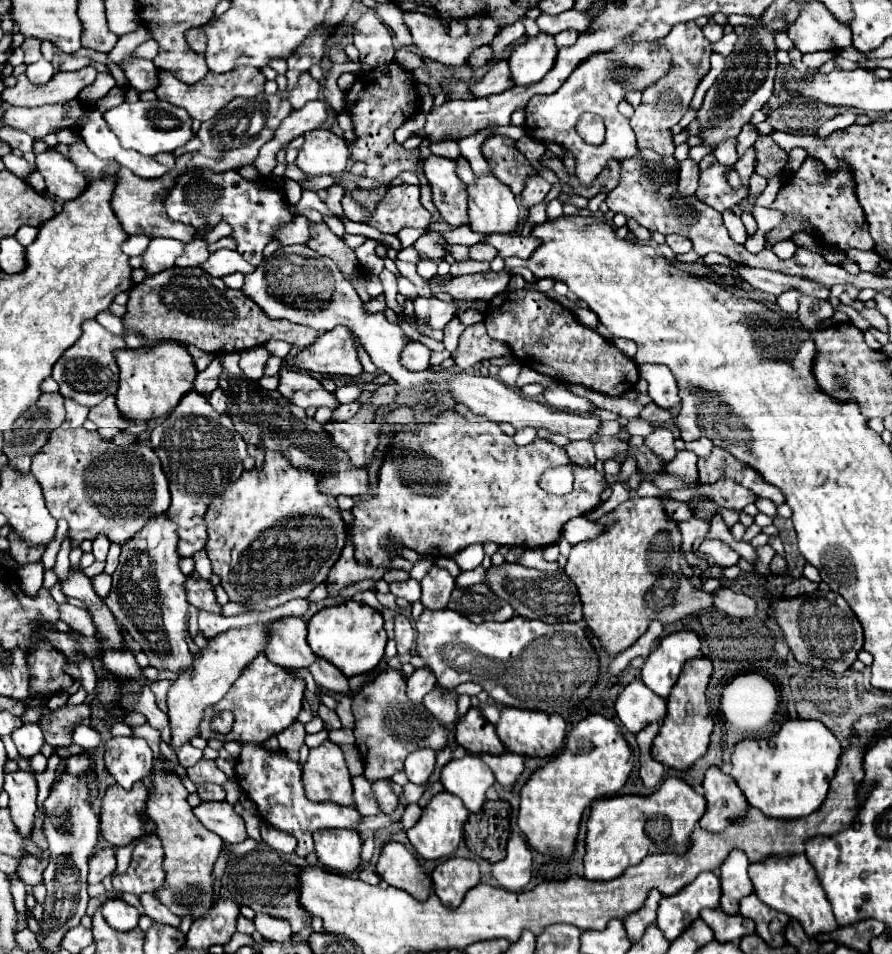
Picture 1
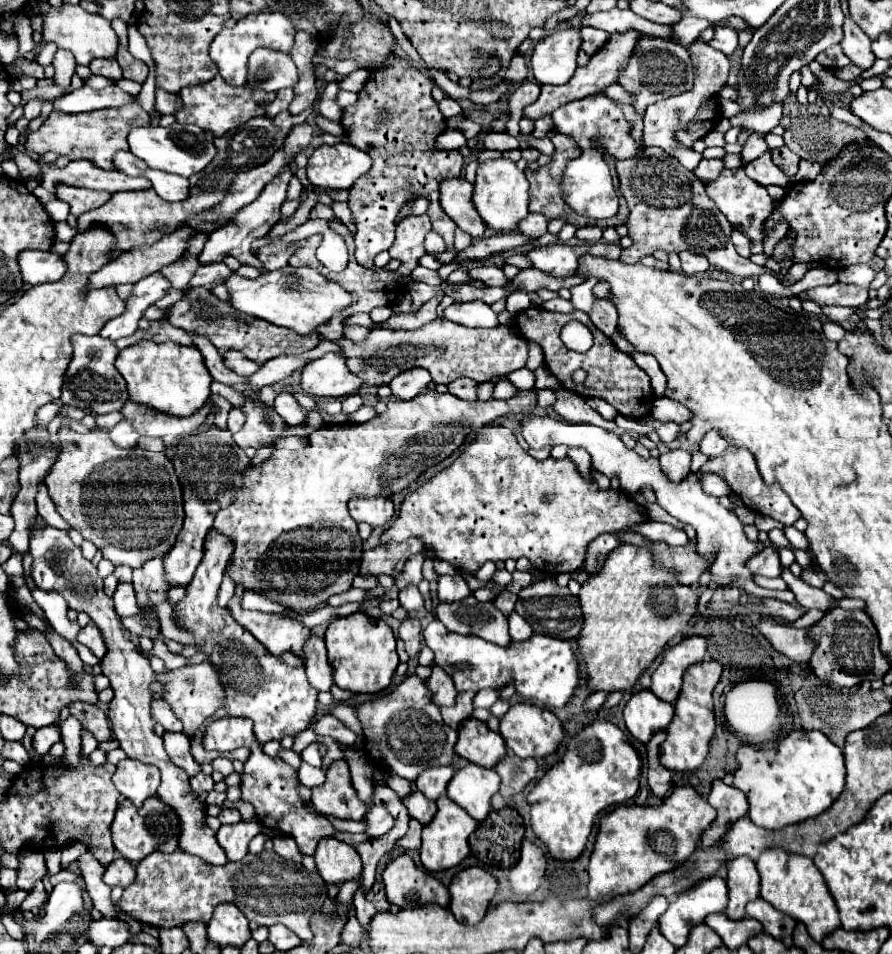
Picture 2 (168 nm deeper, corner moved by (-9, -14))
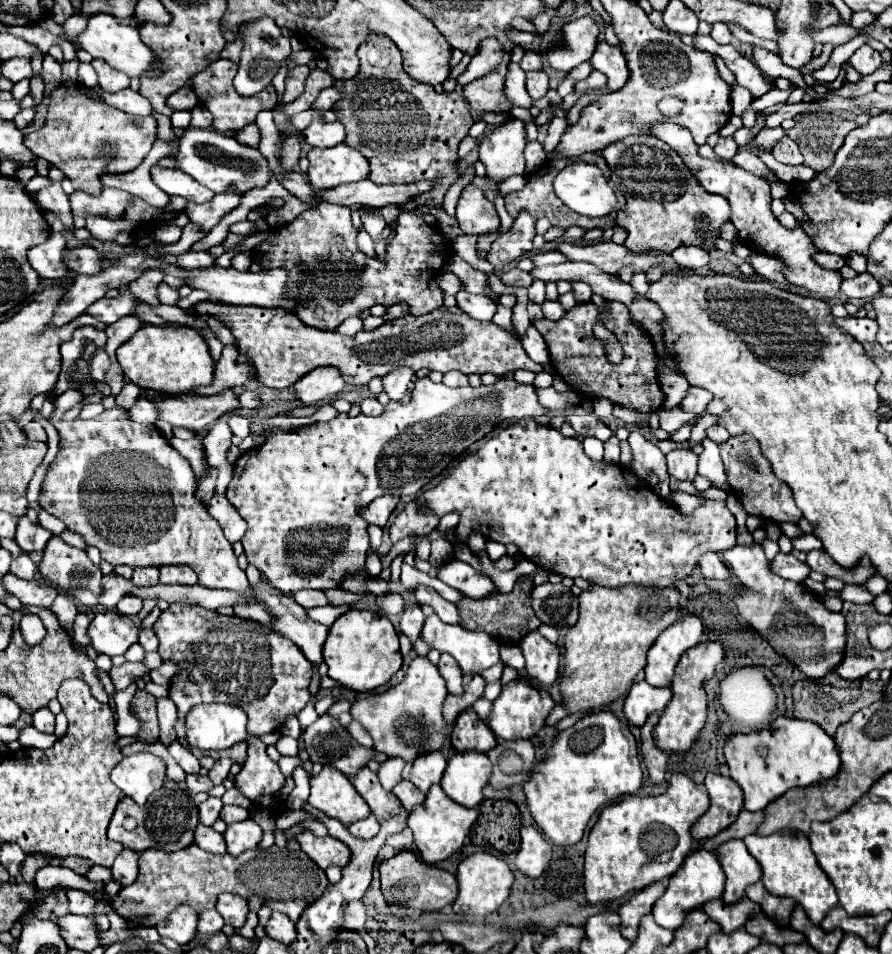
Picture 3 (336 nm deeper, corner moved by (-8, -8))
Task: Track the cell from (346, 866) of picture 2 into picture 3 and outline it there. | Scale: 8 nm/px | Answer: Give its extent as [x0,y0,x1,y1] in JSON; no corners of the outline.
[295,830,351,870]

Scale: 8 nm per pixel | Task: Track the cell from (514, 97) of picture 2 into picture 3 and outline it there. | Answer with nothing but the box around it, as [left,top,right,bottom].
[527,72,549,100]

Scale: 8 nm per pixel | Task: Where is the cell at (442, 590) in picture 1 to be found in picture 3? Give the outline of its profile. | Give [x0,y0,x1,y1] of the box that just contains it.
[437,558,499,598]

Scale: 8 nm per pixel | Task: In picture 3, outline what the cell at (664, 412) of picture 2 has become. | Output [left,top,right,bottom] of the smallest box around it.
[681,386,711,416]

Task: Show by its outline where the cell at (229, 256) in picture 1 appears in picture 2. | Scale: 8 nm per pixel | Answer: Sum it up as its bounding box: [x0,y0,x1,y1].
[190,262,232,286]

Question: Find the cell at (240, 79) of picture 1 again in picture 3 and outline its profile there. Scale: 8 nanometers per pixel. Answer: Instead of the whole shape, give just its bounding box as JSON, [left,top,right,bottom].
[191,60,277,132]

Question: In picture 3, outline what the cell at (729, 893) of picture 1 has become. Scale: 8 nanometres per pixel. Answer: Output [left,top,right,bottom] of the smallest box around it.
[717,840,761,904]

